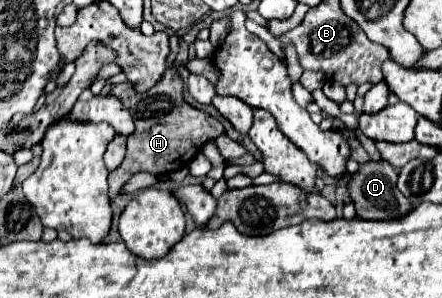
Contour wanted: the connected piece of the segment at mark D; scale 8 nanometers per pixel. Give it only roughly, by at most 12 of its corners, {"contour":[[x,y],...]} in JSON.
{"contour":[[367,161],[347,189],[361,219],[409,213],[397,171]]}

